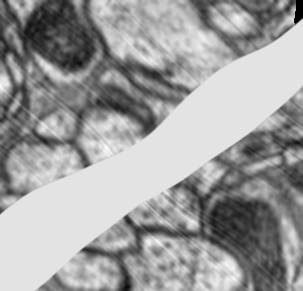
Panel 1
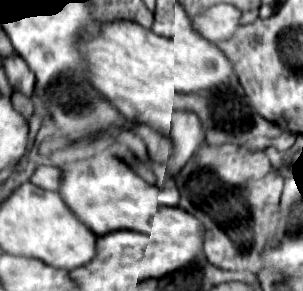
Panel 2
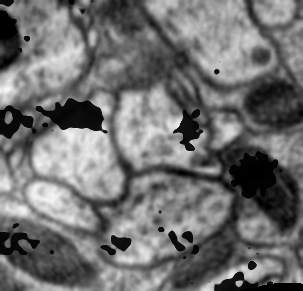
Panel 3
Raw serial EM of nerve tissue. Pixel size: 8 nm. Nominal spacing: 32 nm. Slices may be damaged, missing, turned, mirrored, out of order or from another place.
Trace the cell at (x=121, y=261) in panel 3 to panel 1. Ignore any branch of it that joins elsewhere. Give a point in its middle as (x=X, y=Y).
(x=179, y=277)

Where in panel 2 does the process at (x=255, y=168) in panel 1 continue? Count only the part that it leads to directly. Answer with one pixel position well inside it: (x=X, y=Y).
(x=259, y=143)

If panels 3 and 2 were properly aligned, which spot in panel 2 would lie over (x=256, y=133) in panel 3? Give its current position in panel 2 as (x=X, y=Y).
(x=210, y=145)

